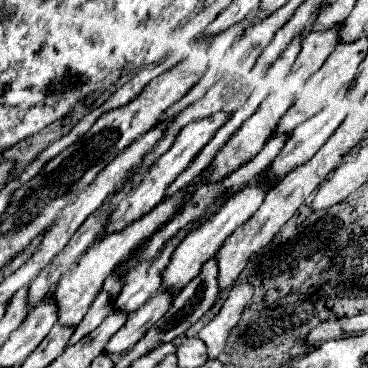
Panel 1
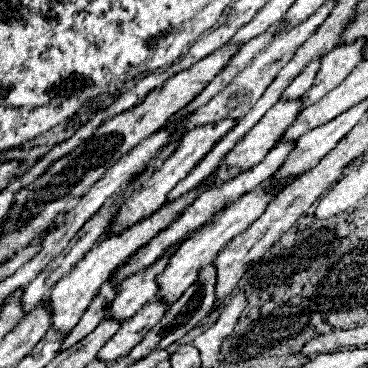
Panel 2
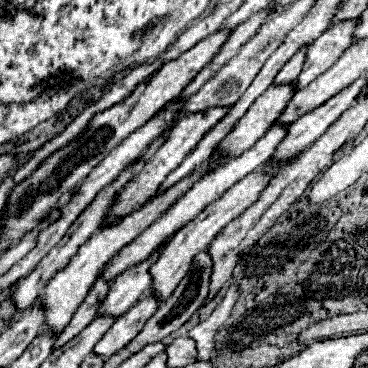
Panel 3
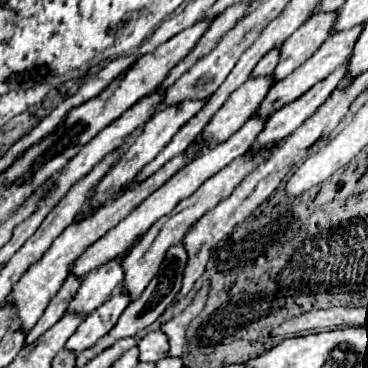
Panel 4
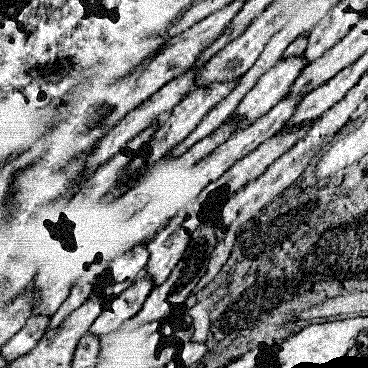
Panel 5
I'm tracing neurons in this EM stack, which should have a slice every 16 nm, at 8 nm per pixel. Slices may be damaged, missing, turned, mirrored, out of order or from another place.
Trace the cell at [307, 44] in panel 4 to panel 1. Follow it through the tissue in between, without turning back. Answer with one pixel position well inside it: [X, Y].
[317, 47]

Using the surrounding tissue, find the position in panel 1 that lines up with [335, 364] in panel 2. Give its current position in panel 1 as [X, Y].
[340, 352]

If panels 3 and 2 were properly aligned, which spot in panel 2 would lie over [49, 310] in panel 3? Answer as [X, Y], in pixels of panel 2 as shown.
[53, 315]

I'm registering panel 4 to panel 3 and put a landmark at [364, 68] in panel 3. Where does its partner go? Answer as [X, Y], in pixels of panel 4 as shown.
[339, 63]

